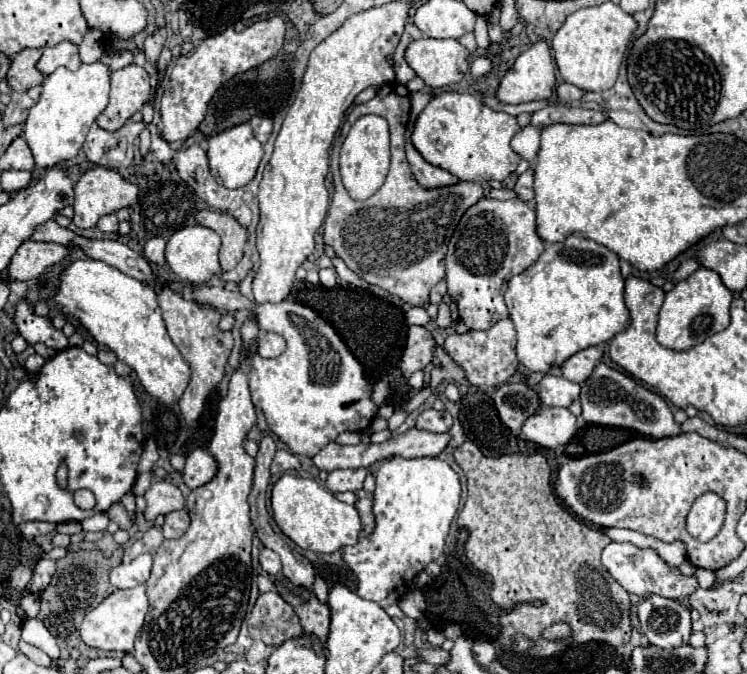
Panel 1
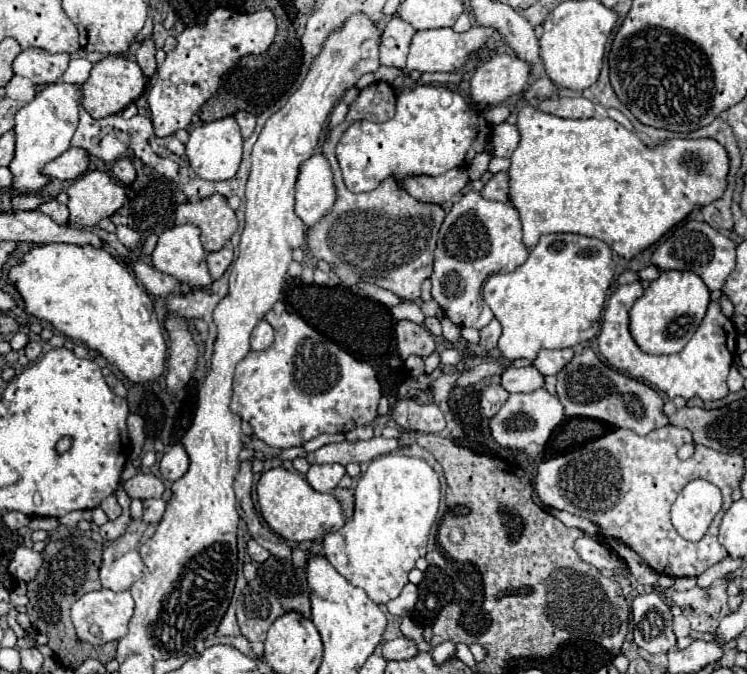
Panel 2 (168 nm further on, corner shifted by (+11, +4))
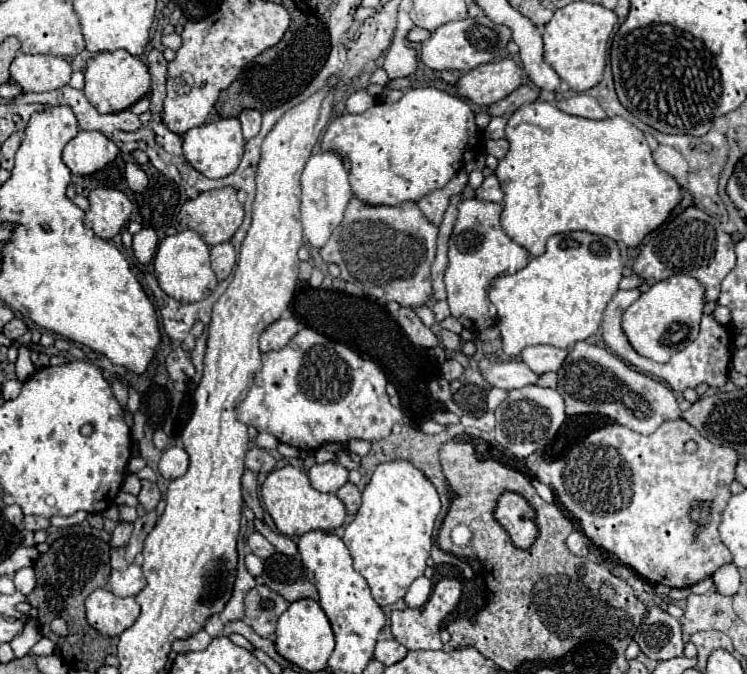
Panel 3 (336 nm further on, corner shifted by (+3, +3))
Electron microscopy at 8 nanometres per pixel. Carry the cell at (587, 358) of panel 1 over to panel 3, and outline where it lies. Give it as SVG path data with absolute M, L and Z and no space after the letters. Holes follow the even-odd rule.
M527 346L519 356L535 374L545 374L545 372L557 372L561 368L567 350L555 346Z

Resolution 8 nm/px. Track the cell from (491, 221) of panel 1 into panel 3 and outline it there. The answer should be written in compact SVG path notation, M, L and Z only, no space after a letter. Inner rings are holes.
M477 198L461 200L459 216L449 240L449 266L445 270L447 302L451 314L471 332L481 332L494 324L497 311L489 306L488 290L494 278L501 274L515 274L529 262L529 252L515 244L499 224L501 204L483 202Z

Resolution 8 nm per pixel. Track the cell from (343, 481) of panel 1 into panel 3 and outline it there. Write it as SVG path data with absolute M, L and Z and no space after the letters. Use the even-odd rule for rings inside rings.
M337 462L315 464L309 468L309 482L319 492L337 492L347 482L347 468Z

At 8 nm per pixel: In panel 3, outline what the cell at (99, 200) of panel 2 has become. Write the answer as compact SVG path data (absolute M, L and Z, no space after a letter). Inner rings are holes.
M98 187L89 194L89 210L85 214L85 226L89 226L97 238L115 238L133 212L131 200L114 187Z

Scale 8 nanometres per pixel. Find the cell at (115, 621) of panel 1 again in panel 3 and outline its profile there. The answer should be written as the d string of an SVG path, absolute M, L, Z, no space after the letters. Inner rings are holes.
M93 590L87 600L87 622L105 636L119 636L139 616L135 598L119 598L109 590Z

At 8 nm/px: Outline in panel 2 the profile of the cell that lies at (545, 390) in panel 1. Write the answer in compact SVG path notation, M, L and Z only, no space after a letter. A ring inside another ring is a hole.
M513 367L501 375L501 385L509 393L531 393L545 387L545 377L535 367Z

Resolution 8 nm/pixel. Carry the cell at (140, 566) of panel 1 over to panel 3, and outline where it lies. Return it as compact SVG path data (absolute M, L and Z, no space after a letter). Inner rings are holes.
M131 564L127 570L119 572L119 570L113 570L111 572L111 578L109 578L109 584L111 584L111 592L115 596L121 596L121 598L127 598L127 596L137 596L143 586L145 586L145 578L143 578L143 572L141 572L141 566L137 564Z

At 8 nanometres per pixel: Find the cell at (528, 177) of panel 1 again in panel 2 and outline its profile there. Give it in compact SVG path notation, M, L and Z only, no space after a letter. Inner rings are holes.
M495 173L489 183L485 183L481 195L493 201L509 201L509 173Z

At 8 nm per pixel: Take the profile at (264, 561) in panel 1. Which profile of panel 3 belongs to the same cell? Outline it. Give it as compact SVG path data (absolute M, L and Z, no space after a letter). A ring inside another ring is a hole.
M253 532L253 534L249 536L249 548L251 548L253 554L257 554L261 560L267 560L271 554L275 554L273 544L271 544L265 536L261 536L259 532Z

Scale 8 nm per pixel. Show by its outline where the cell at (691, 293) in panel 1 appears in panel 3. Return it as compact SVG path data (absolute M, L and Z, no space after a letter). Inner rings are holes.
M675 274L673 278L661 280L635 300L621 318L621 328L639 356L655 362L667 362L675 352L683 350L699 334L699 320L703 316L703 294L701 284L695 278Z

